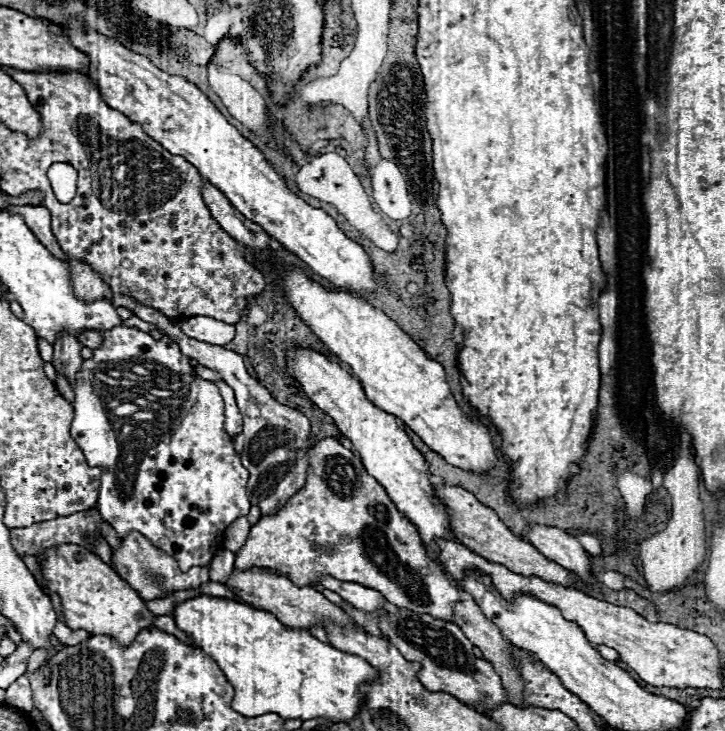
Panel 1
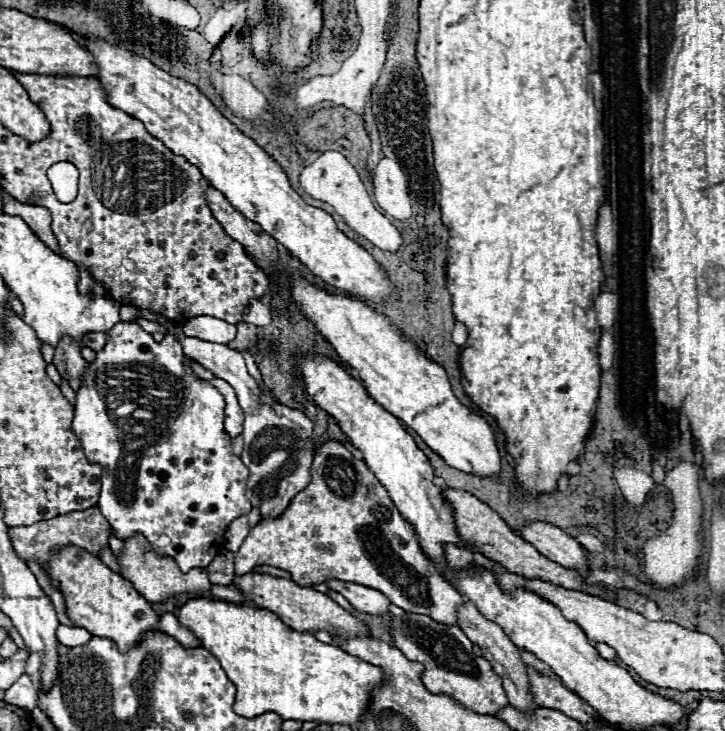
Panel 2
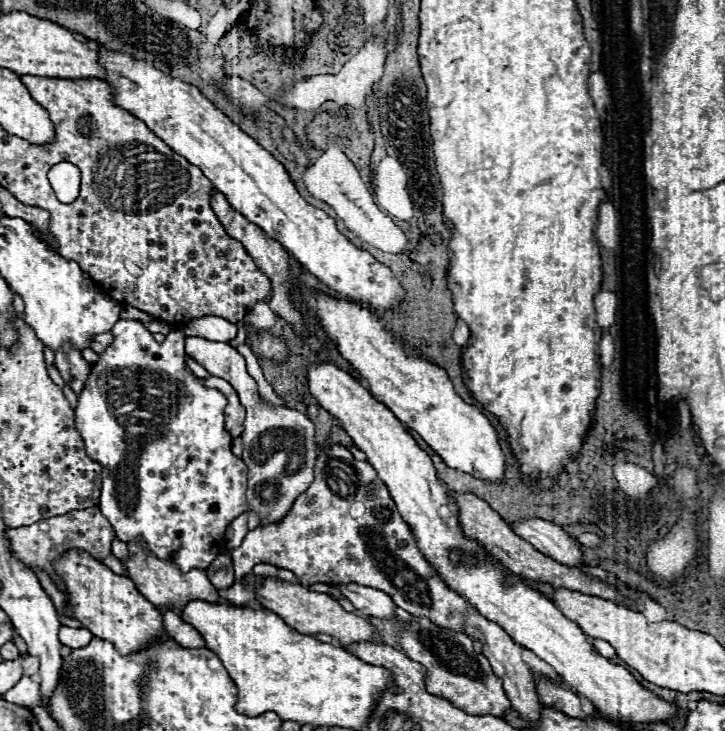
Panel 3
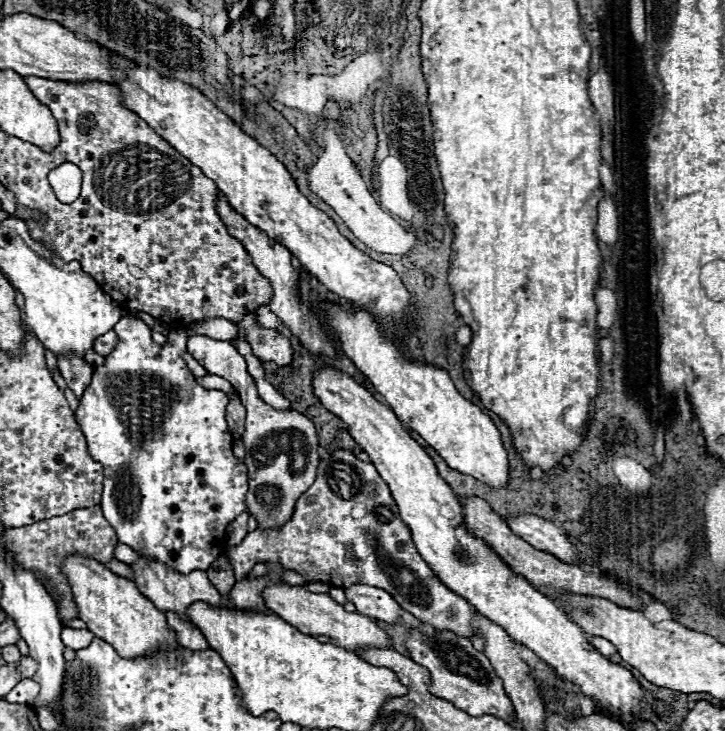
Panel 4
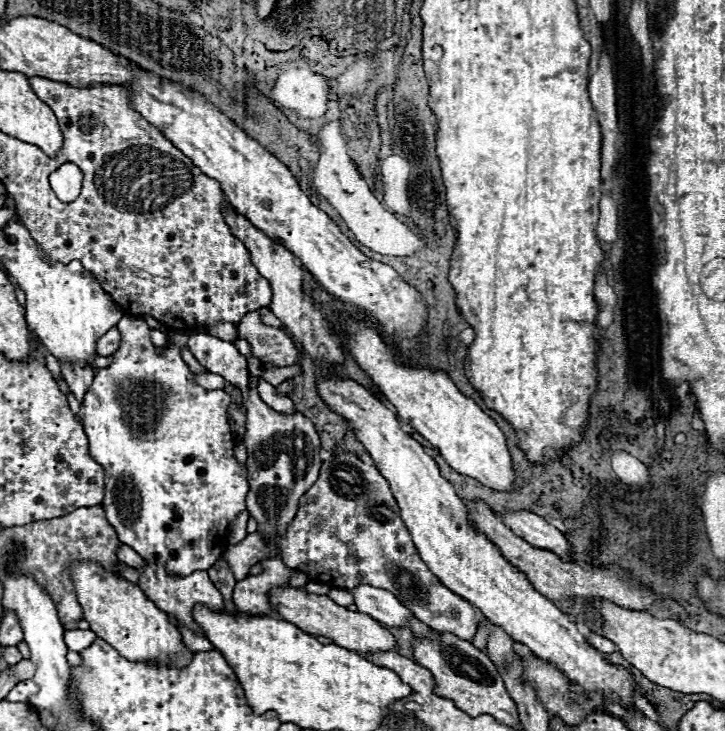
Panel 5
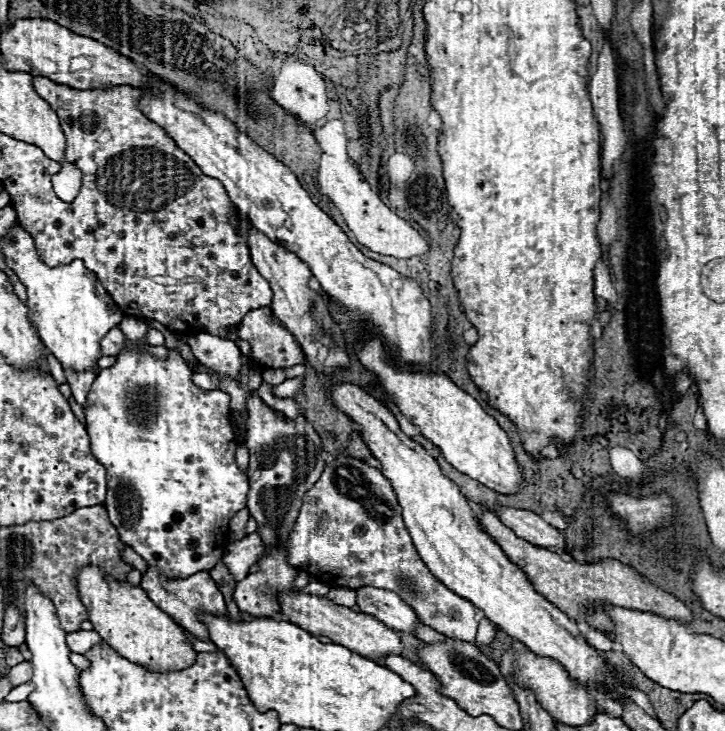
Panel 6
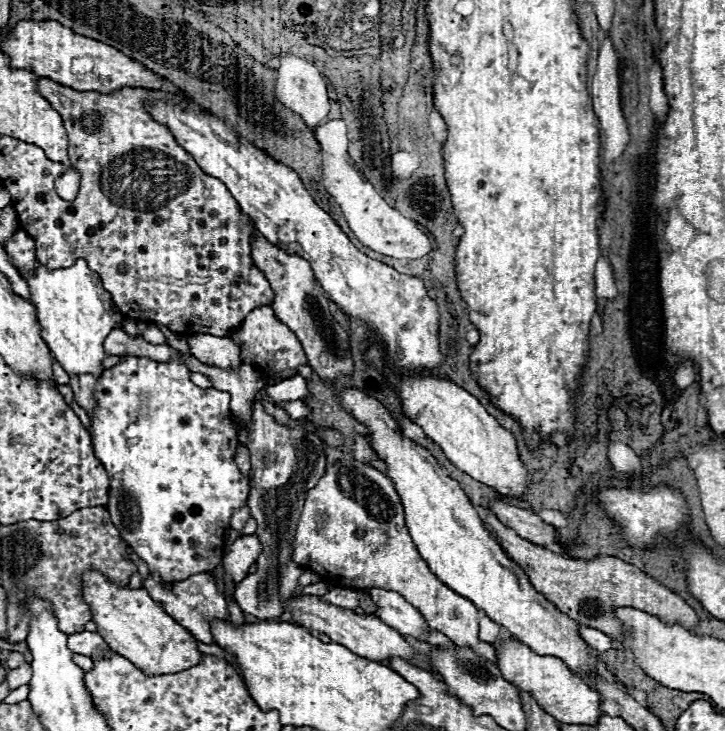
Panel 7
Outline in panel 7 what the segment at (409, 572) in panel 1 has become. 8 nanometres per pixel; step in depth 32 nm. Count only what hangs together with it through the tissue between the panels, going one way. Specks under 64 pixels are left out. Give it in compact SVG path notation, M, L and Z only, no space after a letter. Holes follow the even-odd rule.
M342 458L326 468L318 484L306 494L304 508L302 508L302 514L294 532L292 560L300 564L304 570L318 574L326 584L332 584L332 586L344 586L352 590L384 588L384 590L398 592L400 596L404 596L406 602L414 604L414 608L422 612L430 628L446 634L458 646L474 648L478 656L496 664L492 644L478 640L478 618L476 618L478 608L470 600L452 592L430 572L428 564L420 558L408 534L408 528L404 522L404 508L400 504L400 498L398 498L398 492L394 490L392 480L386 474L372 468L370 464ZM248 534L238 538L234 544L226 548L226 554L222 558L224 568L234 578L234 582L240 582L248 576L248 568L258 560L262 552L262 544L256 534Z

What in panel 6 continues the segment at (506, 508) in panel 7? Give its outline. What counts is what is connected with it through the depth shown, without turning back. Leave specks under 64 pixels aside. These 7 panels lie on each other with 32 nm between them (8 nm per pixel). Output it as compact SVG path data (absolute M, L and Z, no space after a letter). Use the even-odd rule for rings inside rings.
M498 508L494 510L498 518L516 532L516 536L528 540L530 544L538 548L554 548L558 554L568 554L566 542L554 526L544 522L538 514L528 512L528 510L516 510L516 508Z

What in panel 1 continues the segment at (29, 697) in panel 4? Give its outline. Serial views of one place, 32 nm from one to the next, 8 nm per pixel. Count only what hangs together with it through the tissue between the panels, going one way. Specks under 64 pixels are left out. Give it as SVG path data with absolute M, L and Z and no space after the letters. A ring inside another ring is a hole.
M20 676L14 684L10 684L10 688L6 688L6 702L10 702L12 706L16 706L18 710L26 710L30 712L32 706L32 688L26 676Z

